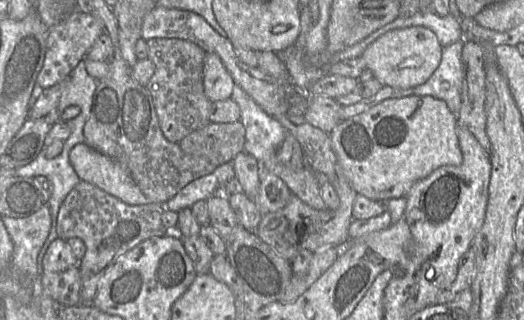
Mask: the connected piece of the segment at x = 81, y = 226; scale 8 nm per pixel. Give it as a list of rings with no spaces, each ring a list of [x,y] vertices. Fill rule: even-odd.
[[[85,181],[69,192],[58,213],[56,231],[58,238],[77,237],[85,244],[86,252],[78,262],[81,304],[92,304],[101,276],[119,256],[144,240],[167,234],[162,223],[164,210],[165,204],[128,205]]]

